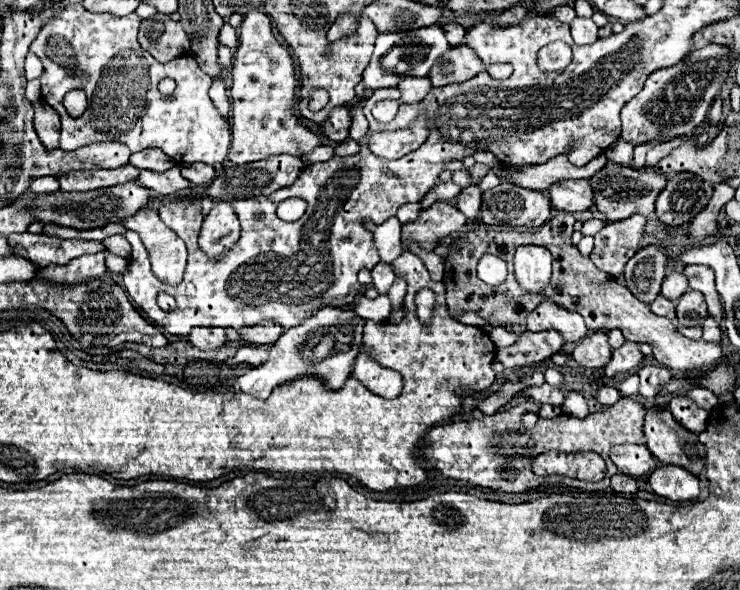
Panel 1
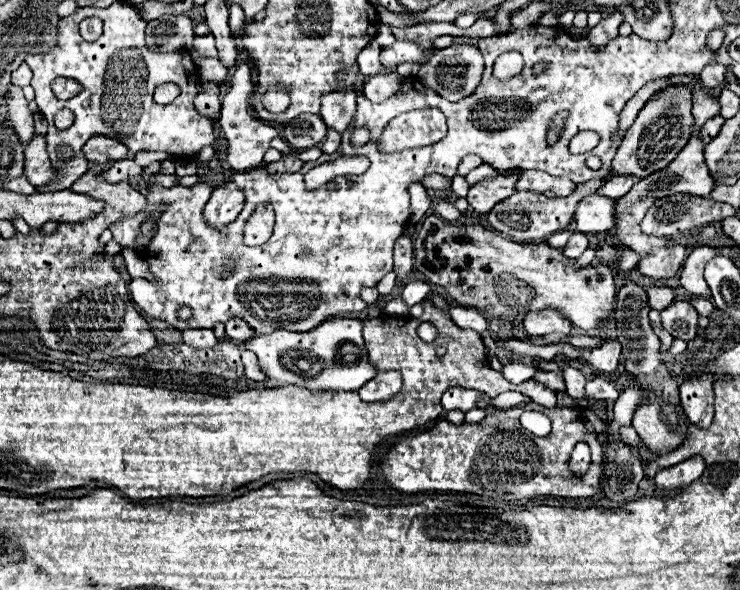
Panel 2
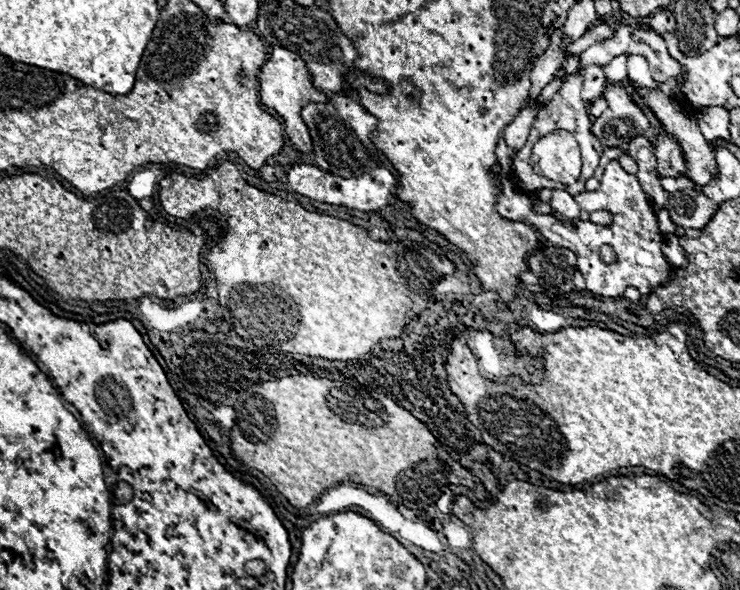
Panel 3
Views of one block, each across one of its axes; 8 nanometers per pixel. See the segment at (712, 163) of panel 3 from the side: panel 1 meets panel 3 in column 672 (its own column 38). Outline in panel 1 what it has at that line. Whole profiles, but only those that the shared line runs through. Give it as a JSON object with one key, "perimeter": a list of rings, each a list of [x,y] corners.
{"perimeter":[[[42,100],[34,102],[34,128],[36,128],[36,134],[38,138],[42,140],[44,148],[50,148],[52,150],[58,150],[60,148],[60,118],[58,114],[54,112],[54,108],[50,108],[48,104],[44,104]]]}

